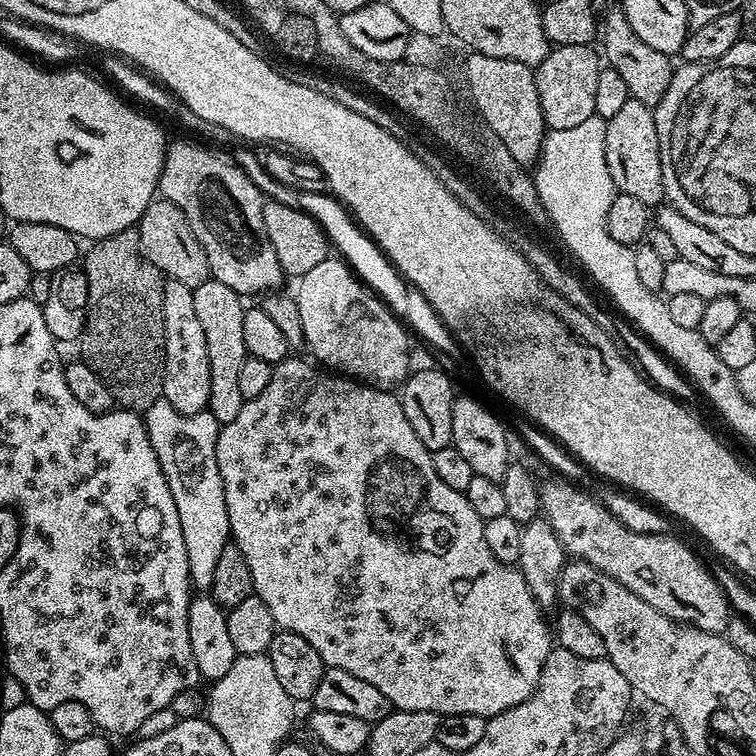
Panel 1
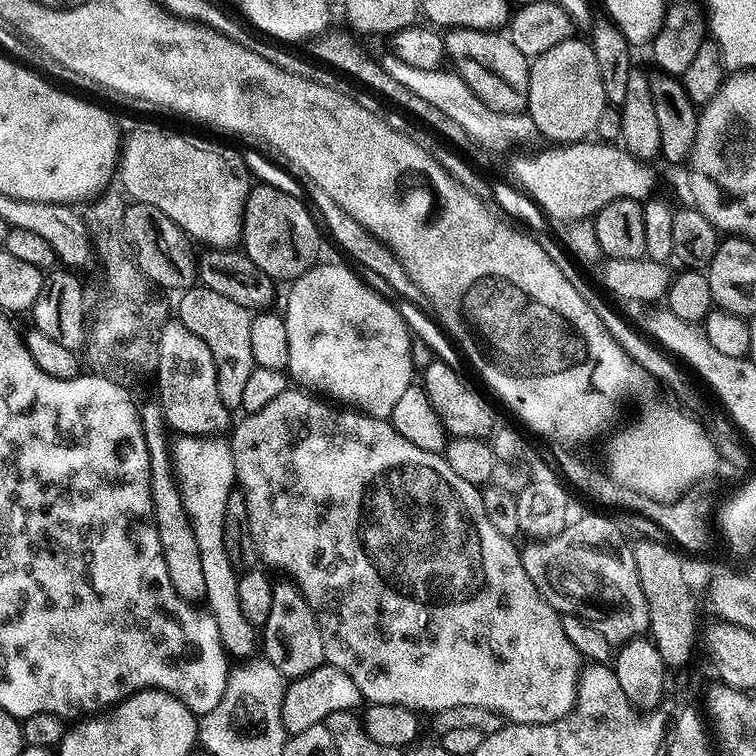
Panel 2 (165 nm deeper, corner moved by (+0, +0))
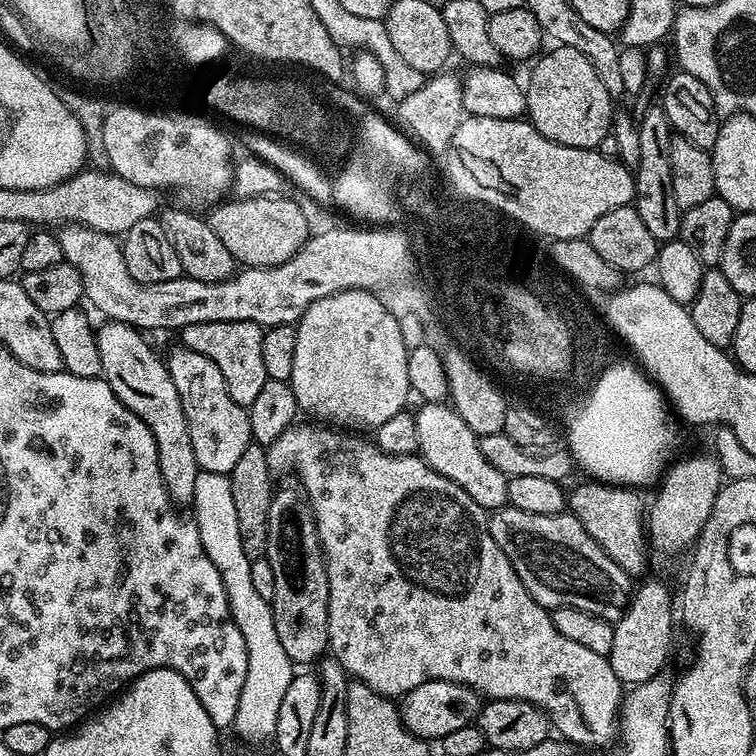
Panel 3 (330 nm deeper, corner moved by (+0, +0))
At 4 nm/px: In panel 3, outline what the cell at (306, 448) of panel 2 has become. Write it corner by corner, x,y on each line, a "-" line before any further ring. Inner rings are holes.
297,422
282,434
278,434
276,441
267,445
266,455
273,473
296,472
297,478
300,479
299,487
307,496
312,506
312,513
316,516
318,538
324,551
324,558
328,562
330,586
328,647
331,655
344,667
349,677
352,680
360,680
378,694
393,698
403,698
410,690
414,690
414,686
422,686
422,682
431,680
458,682
474,689
481,697
488,700
521,700
543,708
551,727
555,731
557,728
561,732
557,733
569,745
585,744
588,748
600,748
611,740
613,743
618,736
622,685
614,674
608,657
594,654
594,650
585,650
579,642
564,637
554,627
551,611
542,607
530,594
530,590
522,586
522,578
518,578
510,558
506,558
506,554
502,554
502,546
494,542
488,529
489,513
486,509
478,506
478,502
474,502
474,498
470,498
470,494
466,494
466,490
462,490
462,486
455,484
450,477
435,472
425,460
420,459
419,455
395,456
392,453
384,453
371,439
363,440
360,437
363,435
353,434
348,430
337,430
332,426
312,424

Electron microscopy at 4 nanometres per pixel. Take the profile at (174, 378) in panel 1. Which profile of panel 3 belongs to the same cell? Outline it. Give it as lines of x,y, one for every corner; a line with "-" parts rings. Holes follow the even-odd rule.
176,346
166,356
166,363
170,378
174,378
178,398
182,398
182,410
186,414
186,426
190,426
190,442
194,446
194,458
198,458
200,471
230,474
238,458
242,458
243,452
253,443
247,407
230,398
222,370
218,370
204,352

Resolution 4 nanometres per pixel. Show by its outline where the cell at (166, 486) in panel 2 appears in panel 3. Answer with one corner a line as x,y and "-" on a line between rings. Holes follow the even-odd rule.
108,320
96,328
98,354
102,358
102,379
123,404
154,434
158,446
158,464
162,482
168,495
177,505
191,505
194,482
198,482
201,472
198,458
194,458
194,446
190,442
190,426
186,426
186,414
182,410
182,398
170,378
167,363
159,356
137,329
117,320
-
141,336
141,337
140,337

